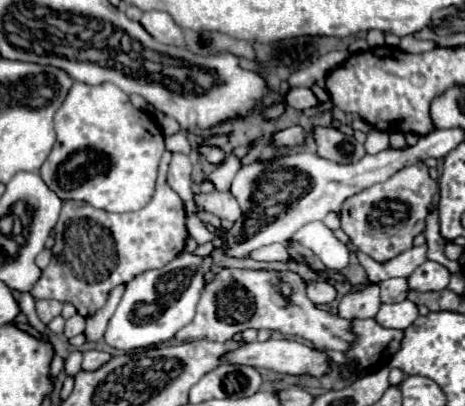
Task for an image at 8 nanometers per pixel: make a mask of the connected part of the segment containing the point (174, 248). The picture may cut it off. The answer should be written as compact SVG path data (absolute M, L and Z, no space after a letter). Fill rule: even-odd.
M165 151L159 163L159 177L153 199L135 213L109 213L91 207L85 201L65 201L59 221L55 225L53 259L43 269L41 279L35 283L31 295L35 299L57 299L71 303L79 315L91 317L101 309L109 291L121 283L129 283L135 275L159 269L175 259L185 245L187 227L181 197L167 185L167 165L171 153ZM107 241L115 243L117 265L107 275Z

